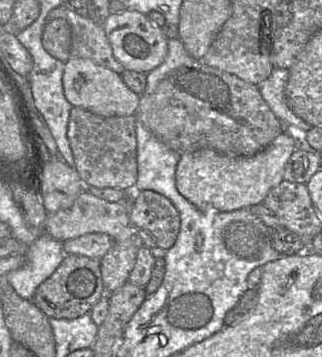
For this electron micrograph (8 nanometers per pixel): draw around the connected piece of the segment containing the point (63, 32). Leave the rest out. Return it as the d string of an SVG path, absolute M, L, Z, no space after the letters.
M56 18L47 21L43 27L41 41L52 57L63 63L70 58L71 28L66 20Z

